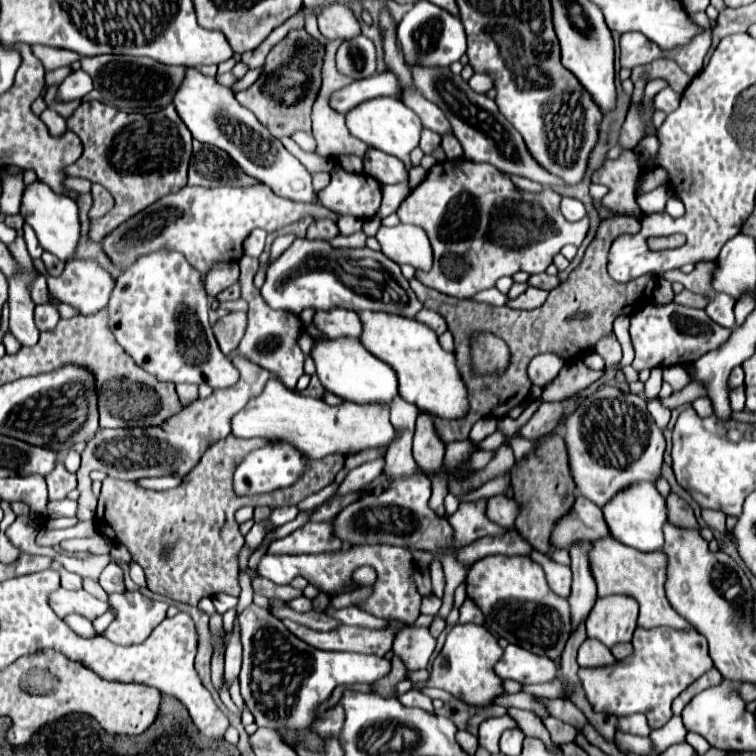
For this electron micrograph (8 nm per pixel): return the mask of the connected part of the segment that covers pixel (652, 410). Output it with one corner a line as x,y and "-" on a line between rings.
651,400
651,402
647,404
647,408
649,408
649,414
653,416
655,424
657,424
661,430
665,430
665,426
667,426
667,422
669,422
669,410
663,408
659,400

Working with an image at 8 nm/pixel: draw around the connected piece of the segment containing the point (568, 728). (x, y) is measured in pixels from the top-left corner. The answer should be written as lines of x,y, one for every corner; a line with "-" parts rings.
547,716
547,718
543,720
543,724
545,724
545,728
547,728
549,734
551,734
551,738
553,738
557,744
573,742
573,740
575,740
575,734
577,734
577,728
575,728
575,726
565,724
565,722
559,722
559,720
551,718
551,716

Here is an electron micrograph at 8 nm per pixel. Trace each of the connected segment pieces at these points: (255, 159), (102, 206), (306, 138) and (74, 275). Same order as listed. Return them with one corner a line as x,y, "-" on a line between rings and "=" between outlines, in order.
189,68
187,78
179,88
179,94
175,94
173,98
173,104
185,126
191,130
193,138
225,150
247,176
267,184
277,196
301,200
307,204
317,202
307,168
293,154
289,154
277,138
271,136
271,132
255,118
253,112
245,110
235,100
229,88
215,82
215,78
203,76
199,70
=
93,184
91,192
93,192
93,208
91,208
89,216
93,220
93,218
105,216
115,202
113,202
113,196
107,192
107,188
103,188
101,184
=
297,130
297,132
293,132
293,140
295,140
305,152
313,152
313,150
315,150
315,140
313,140
311,132
=
75,258
67,262
59,278
53,278
47,274
41,259
33,260
33,264
45,276
49,284
49,292
61,302
67,302
79,308
81,314
93,314
107,306
113,278
95,260

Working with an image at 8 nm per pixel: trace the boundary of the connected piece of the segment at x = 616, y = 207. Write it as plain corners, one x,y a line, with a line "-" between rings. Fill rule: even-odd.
631,150
623,152
617,160
607,160
603,168
593,174
593,182
609,186
609,194
601,200
605,208
617,214
631,212
631,216
637,214
637,218
641,218
643,212
635,200
637,176
639,176
639,166

